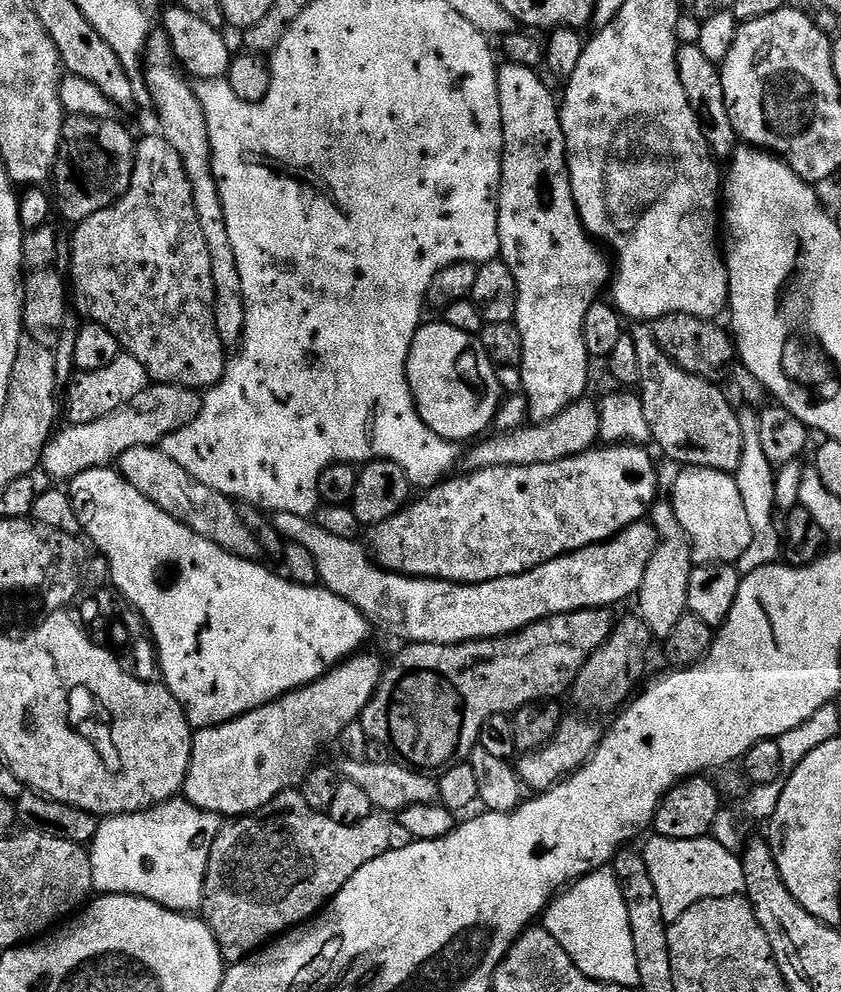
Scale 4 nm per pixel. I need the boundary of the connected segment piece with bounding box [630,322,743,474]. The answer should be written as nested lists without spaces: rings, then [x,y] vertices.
[[[633,323],[630,335],[638,349],[638,363],[642,369],[638,395],[650,422],[654,444],[670,459],[677,460],[680,466],[736,473],[742,459],[743,432],[737,409],[728,401],[727,394],[720,389],[721,385],[698,378],[674,363],[662,346],[658,346],[651,323]]]

